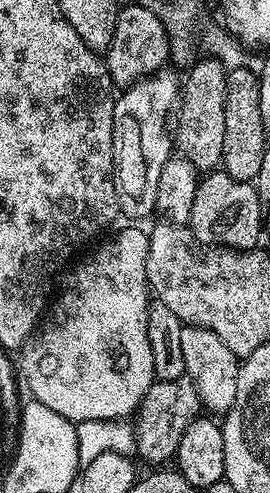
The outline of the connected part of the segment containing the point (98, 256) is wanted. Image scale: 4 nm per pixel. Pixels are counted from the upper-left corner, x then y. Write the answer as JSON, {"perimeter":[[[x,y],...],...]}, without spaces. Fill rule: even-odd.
{"perimeter":[[[140,225],[128,226],[132,227],[122,228],[113,239],[106,240],[101,247],[93,246],[87,252],[89,255],[80,264],[77,262],[67,272],[67,275],[69,274],[68,280],[65,281],[64,288],[60,291],[60,296],[58,296],[58,291],[50,310],[47,312],[46,318],[43,320],[42,326],[33,334],[27,346],[23,348],[22,354],[19,356],[19,358],[21,357],[20,361],[18,359],[19,370],[21,372],[24,370],[24,377],[22,373],[23,386],[25,388],[28,386],[29,393],[36,398],[33,400],[41,407],[54,409],[54,413],[62,413],[62,417],[72,420],[75,424],[82,421],[102,421],[103,419],[121,419],[124,421],[129,417],[135,416],[136,412],[140,410],[140,403],[146,397],[150,385],[156,379],[154,357],[150,353],[150,333],[148,332],[148,304],[150,302],[150,288],[148,285],[148,274],[146,273],[148,231],[145,228],[140,228],[143,227]]]}

